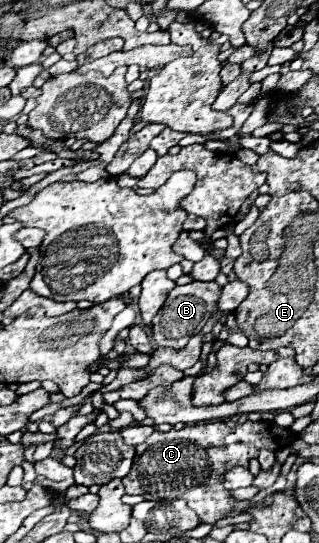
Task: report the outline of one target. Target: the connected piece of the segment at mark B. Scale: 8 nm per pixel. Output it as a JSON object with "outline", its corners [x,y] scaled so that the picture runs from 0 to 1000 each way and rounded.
{"outline":[[[599,519],[580,527],[549,527],[524,552],[517,564],[486,578],[480,586],[480,626],[492,630],[492,637],[530,637],[530,641],[580,641],[586,626],[630,611],[636,597],[655,589],[668,564],[680,560],[693,541],[693,530],[680,527],[680,519]]]}

